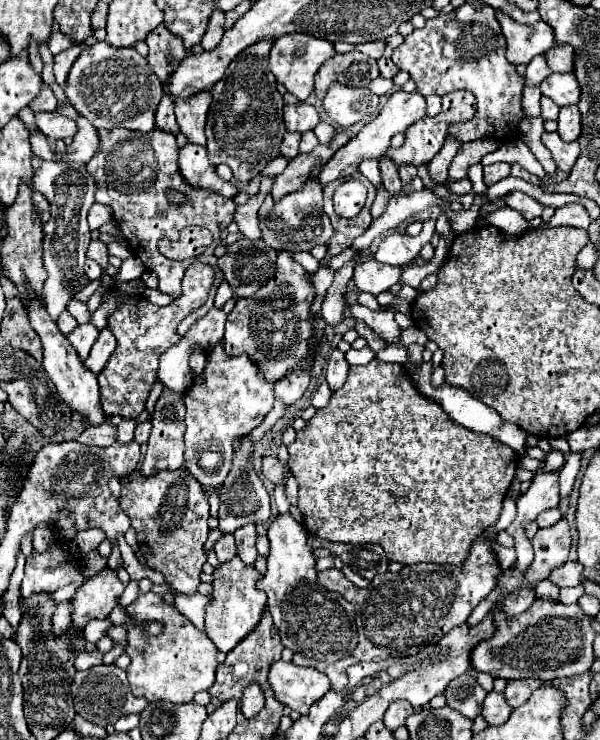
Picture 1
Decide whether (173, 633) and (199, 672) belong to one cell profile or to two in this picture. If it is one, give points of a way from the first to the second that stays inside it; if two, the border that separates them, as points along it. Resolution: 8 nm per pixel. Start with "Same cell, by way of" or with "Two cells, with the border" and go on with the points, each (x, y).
Same cell, by way of (183, 653), (193, 674)

